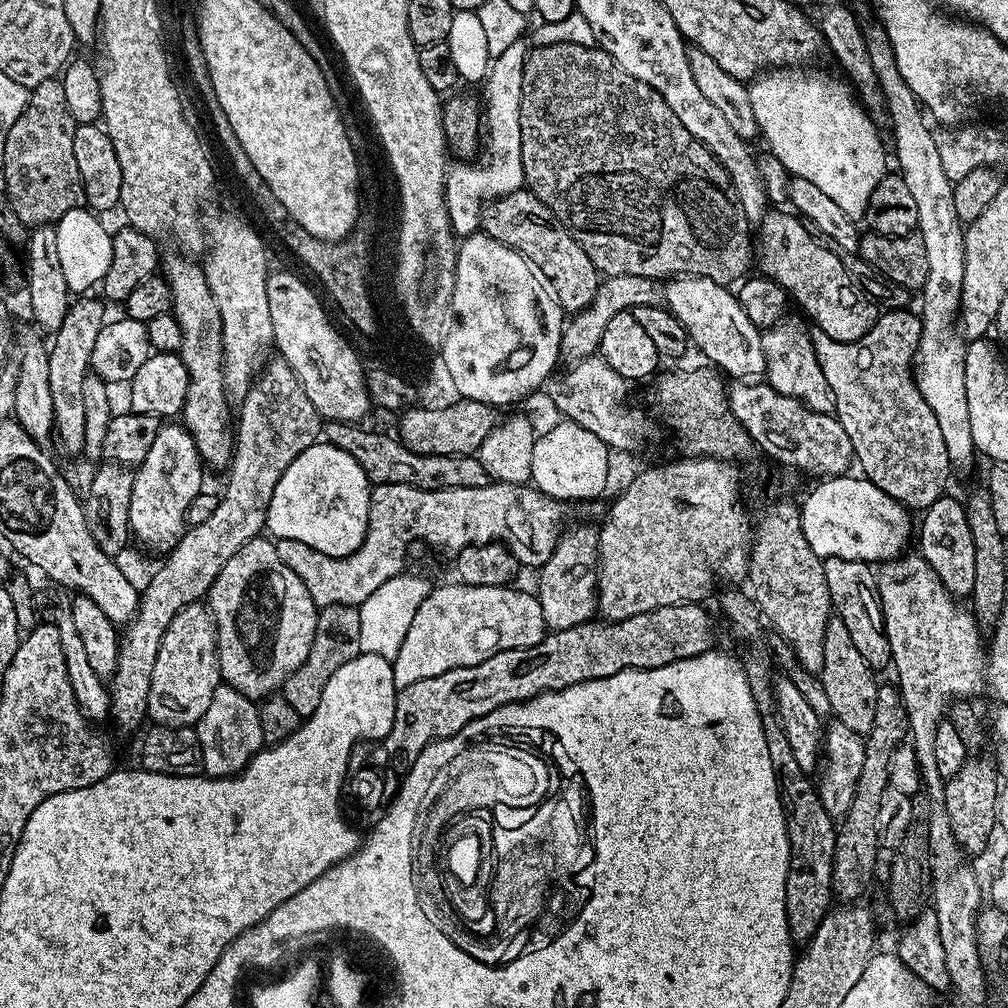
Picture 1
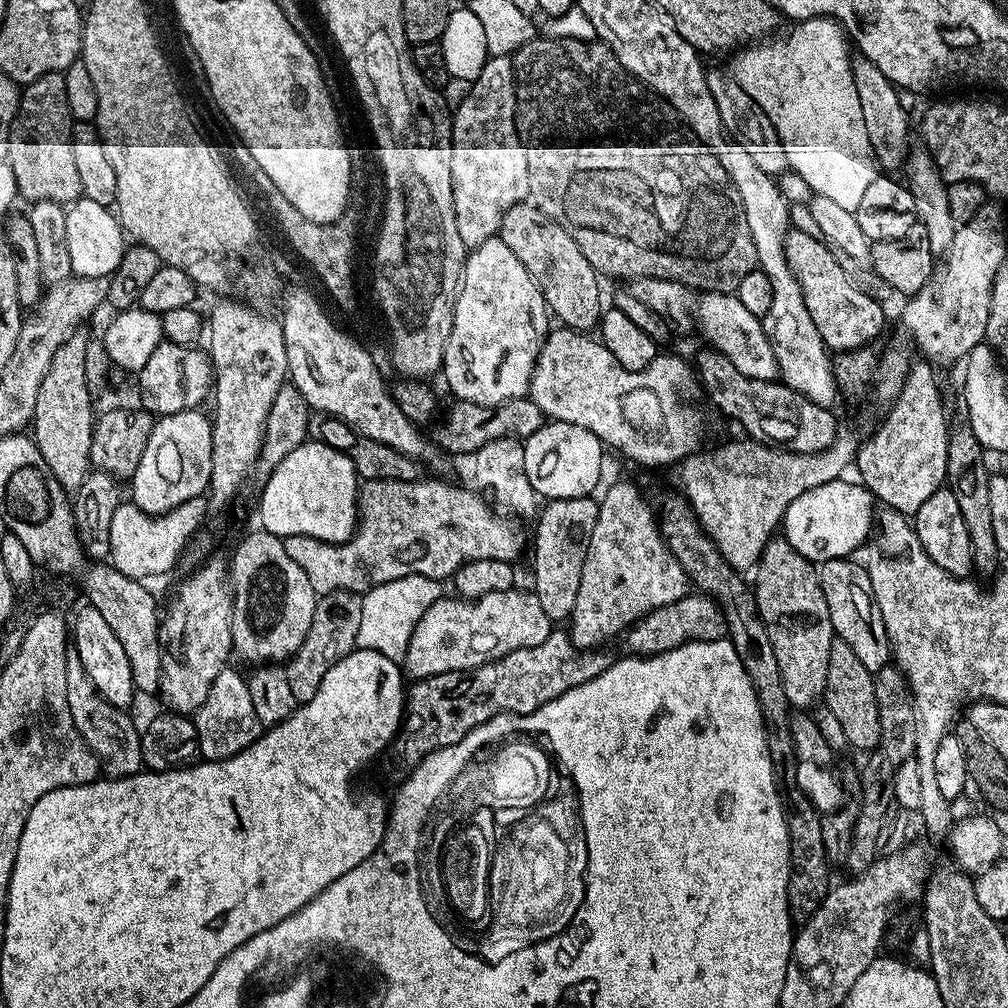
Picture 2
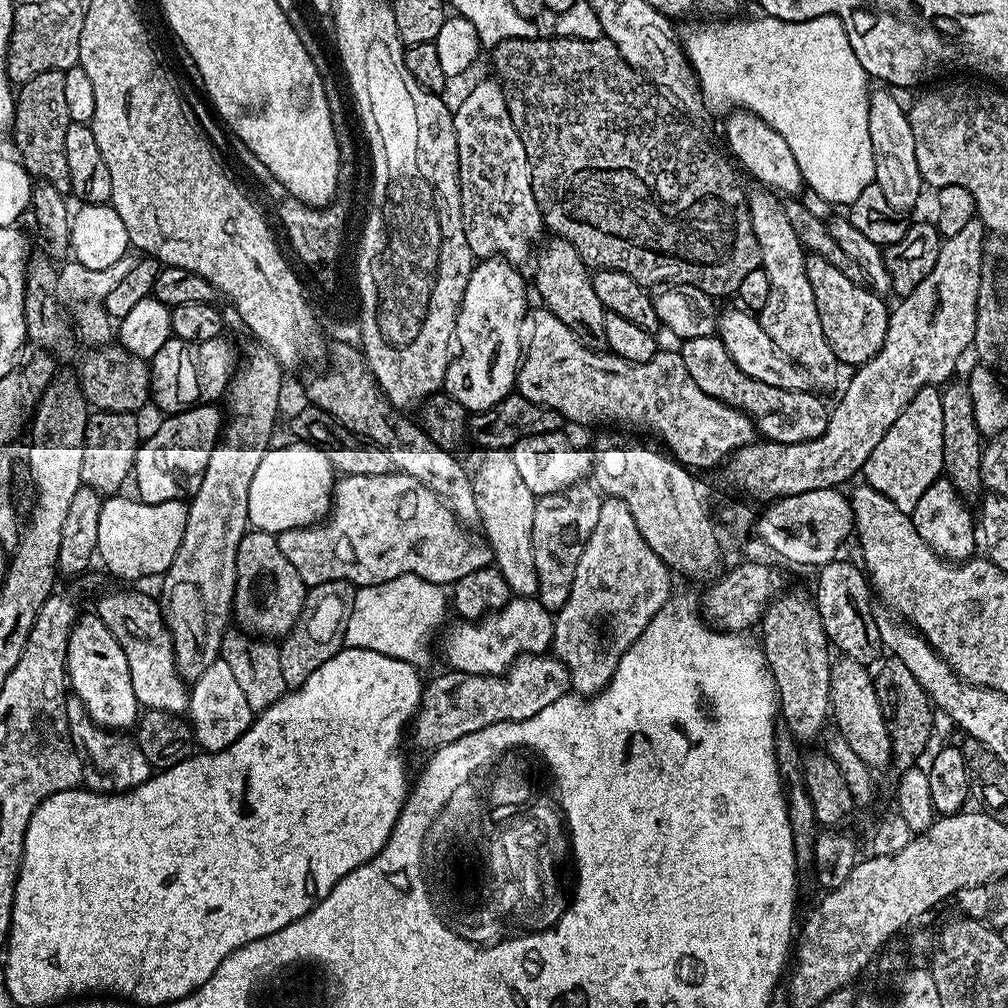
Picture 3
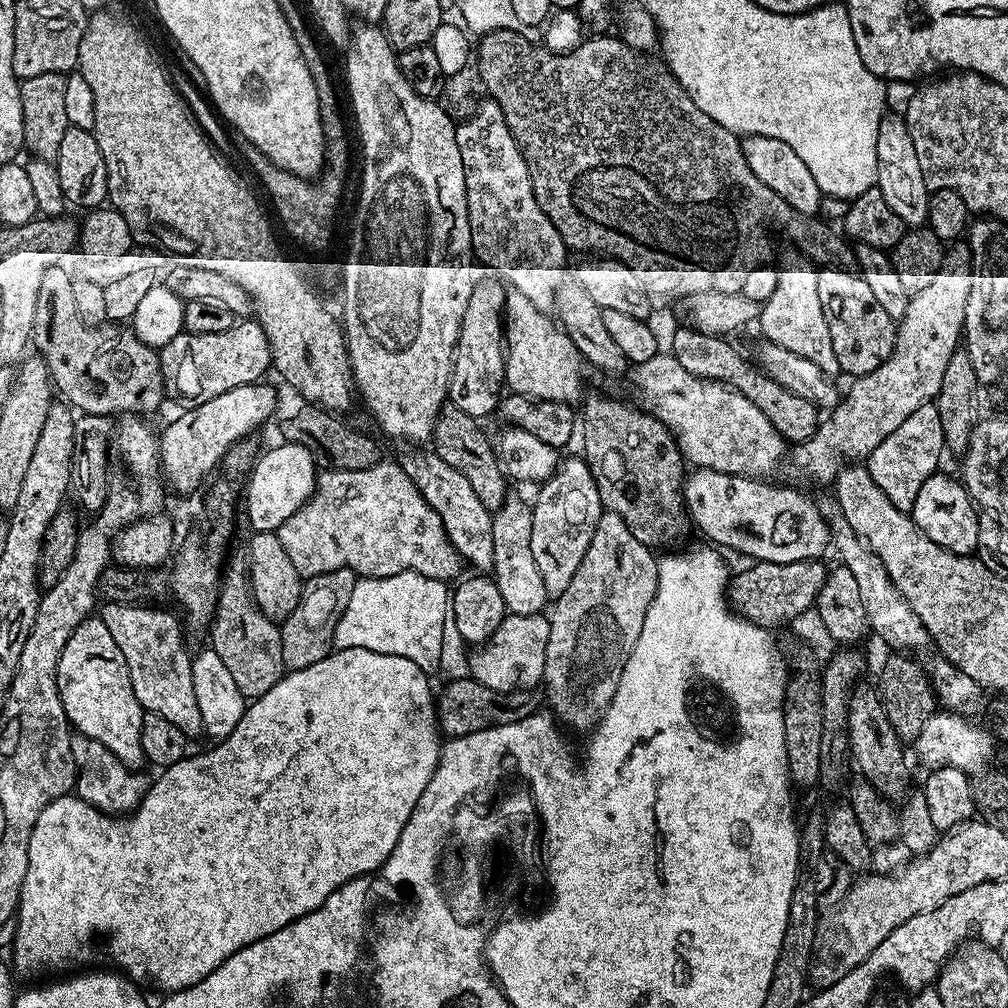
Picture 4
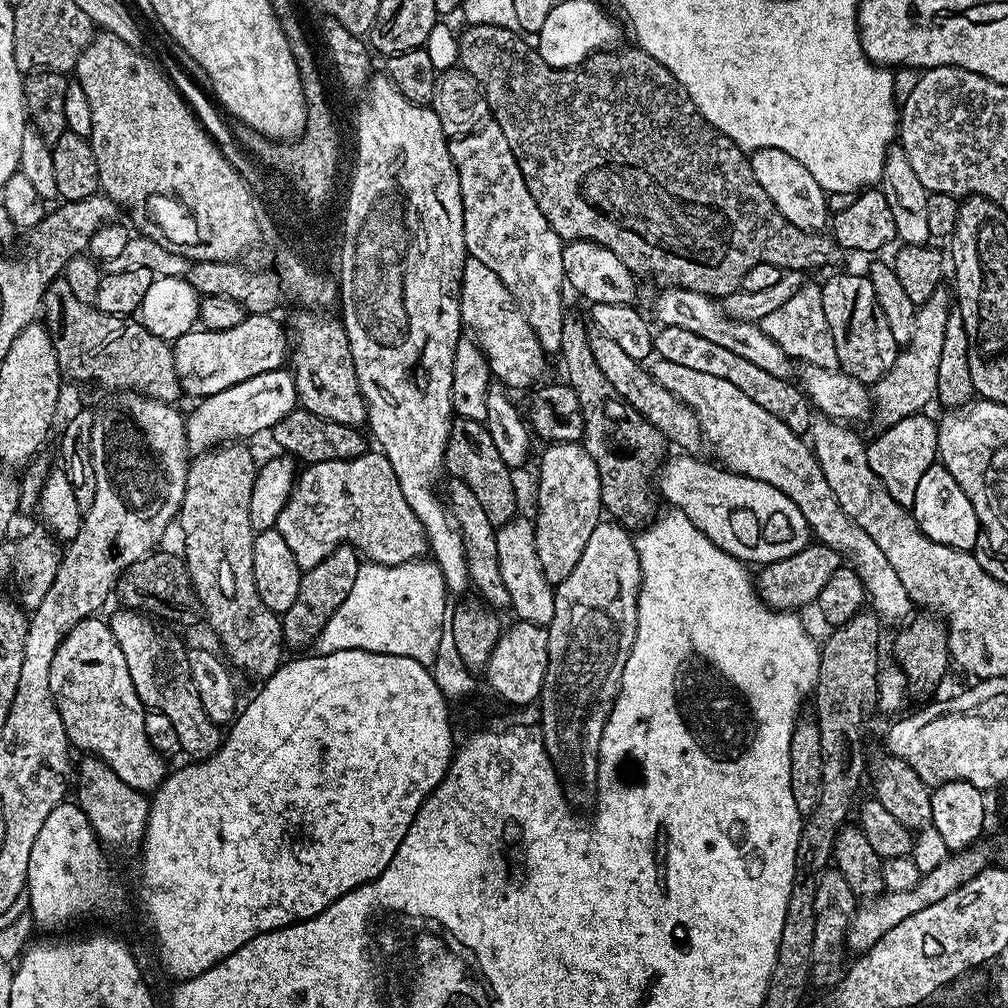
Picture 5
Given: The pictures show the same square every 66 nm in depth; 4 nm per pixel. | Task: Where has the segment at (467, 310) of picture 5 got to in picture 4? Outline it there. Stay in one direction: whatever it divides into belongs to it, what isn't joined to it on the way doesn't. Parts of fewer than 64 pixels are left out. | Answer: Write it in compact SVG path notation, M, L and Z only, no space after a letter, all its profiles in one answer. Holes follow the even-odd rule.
M510 286L505 289L504 309L504 378L507 389L515 395L534 397L535 400L575 405L586 392L586 361L567 332L547 313L538 310L534 302L517 288Z

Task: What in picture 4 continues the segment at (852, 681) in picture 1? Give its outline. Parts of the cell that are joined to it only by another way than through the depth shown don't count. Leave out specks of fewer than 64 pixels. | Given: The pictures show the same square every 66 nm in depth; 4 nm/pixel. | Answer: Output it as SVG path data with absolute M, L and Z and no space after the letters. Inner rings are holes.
M863 686L857 687L848 703L848 746L851 759L864 776L882 795L893 802L900 802L908 796L913 787L908 777L908 760L904 757L905 745L894 730L890 718L884 713L883 703L875 691Z

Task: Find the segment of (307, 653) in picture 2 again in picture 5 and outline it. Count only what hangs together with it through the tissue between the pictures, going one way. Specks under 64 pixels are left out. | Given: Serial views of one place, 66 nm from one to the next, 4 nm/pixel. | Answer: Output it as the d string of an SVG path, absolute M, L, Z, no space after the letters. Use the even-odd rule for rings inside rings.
M341 546L336 548L327 558L314 566L307 569L301 575L300 585L298 586L298 598L294 598L294 606L290 606L290 610L282 613L284 626L284 642L289 649L300 648L296 650L304 650L304 648L313 643L320 631L326 626L326 622L330 622L330 618L338 610L338 606L342 606L342 602L346 602L346 598L350 594L350 586L354 586L354 578L358 578L358 570L362 563L361 557L355 548L351 546Z

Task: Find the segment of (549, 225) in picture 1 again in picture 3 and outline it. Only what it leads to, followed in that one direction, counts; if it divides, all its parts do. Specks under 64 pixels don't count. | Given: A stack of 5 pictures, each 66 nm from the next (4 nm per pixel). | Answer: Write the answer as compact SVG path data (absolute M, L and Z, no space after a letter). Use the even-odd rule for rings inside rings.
M559 238L544 248L544 253L536 260L536 292L541 296L543 307L554 313L570 328L587 348L596 352L607 349L606 342L606 312L602 302L598 302L598 294L594 294L592 285L593 273L584 259L570 246L570 242Z

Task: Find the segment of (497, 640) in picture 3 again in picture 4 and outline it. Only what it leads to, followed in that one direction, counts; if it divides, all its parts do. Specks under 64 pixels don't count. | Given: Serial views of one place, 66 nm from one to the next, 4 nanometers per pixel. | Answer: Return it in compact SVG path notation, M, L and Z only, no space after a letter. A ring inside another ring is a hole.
M508 614L494 630L491 638L472 656L471 679L476 680L482 686L490 686L490 690L499 692L514 692L517 690L532 690L544 679L544 663L546 662L546 642L550 642L550 622L544 614Z

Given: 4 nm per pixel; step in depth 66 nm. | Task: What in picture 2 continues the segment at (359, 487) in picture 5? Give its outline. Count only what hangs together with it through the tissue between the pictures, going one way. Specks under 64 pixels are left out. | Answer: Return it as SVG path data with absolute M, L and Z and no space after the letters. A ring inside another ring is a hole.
M428 479L432 480L367 481L358 492L356 530L345 544L327 544L309 536L285 536L286 554L290 554L290 558L302 566L306 579L318 594L338 590L363 594L387 580L397 580L403 576L425 576L444 582L447 576L448 579L455 577L456 571L472 560L516 562L524 548L524 540L519 530L511 524L511 519L497 514L493 505L471 487L455 488L452 484L443 484L440 481L443 479Z

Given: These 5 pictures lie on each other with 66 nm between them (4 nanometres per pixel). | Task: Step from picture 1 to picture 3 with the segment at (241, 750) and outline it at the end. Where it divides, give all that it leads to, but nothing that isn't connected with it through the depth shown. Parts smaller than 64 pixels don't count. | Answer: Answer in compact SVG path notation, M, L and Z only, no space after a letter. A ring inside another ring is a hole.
M217 658L202 670L202 674L193 681L188 693L187 719L192 726L195 743L206 752L221 752L229 748L252 725L254 713L242 694L229 663Z

